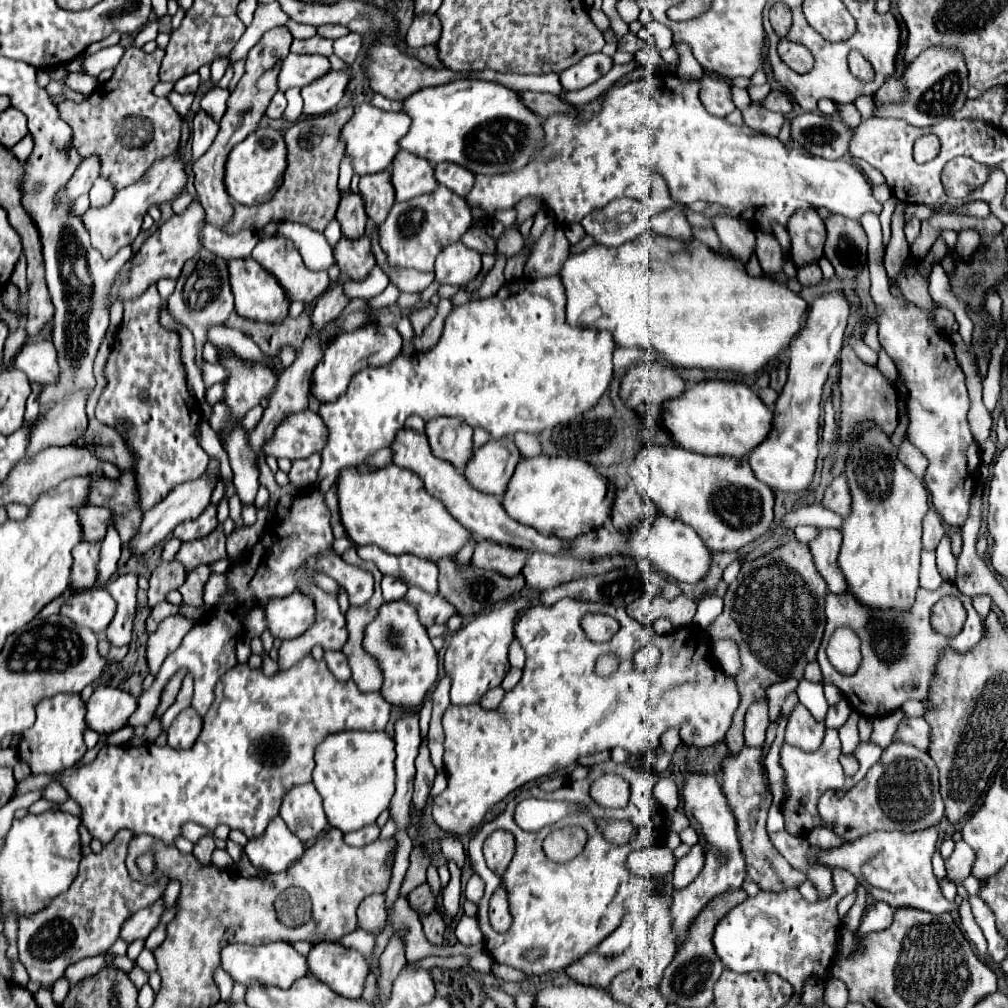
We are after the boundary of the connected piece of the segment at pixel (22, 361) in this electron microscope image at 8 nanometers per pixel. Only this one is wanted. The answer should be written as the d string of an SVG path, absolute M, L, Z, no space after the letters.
M33 339L19 351L19 361L15 357L15 367L23 371L31 381L55 383L59 379L59 363L55 345L49 339Z

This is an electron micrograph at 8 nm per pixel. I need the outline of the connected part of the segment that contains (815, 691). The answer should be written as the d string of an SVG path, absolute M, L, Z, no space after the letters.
M801 679L799 687L797 687L797 695L799 695L799 701L811 711L811 715L815 719L819 719L819 721L825 719L829 703L823 695L823 685L821 683L811 683L807 679Z

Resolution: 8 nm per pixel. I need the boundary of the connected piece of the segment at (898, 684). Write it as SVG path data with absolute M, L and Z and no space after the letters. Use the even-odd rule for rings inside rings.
M943 583L943 597L945 595L955 595L963 601L965 609L967 609L967 623L963 627L963 631L953 637L953 639L941 639L941 635L937 635L931 625L929 625L929 615L931 615L931 607L941 599L941 589L937 591L927 591L927 589L919 589L917 591L917 599L913 609L907 613L887 613L887 611L873 611L871 613L855 599L851 597L851 593L827 593L825 597L825 615L827 615L827 625L825 625L825 637L823 643L819 647L817 653L817 661L821 665L825 683L835 683L845 699L851 703L851 707L871 719L883 717L893 713L895 709L899 709L907 699L925 699L927 697L927 689L929 689L929 679L933 677L933 669L939 657L939 651L943 645L951 645L955 651L969 651L973 649L981 637L983 637L983 619L981 615L975 611L971 597L963 595L953 583ZM833 627L849 627L853 629L859 639L861 639L861 653L863 653L863 661L861 667L855 675L845 677L839 675L837 669L833 669L833 665L827 659L825 647L827 641L833 635Z

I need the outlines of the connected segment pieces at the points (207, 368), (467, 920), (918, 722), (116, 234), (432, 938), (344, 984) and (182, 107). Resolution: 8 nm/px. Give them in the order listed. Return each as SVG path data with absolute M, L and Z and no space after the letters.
M204 361L202 377L206 387L210 387L214 383L222 382L228 376L229 374L221 365Z
M463 915L455 927L455 935L463 945L479 945L483 943L483 933L479 929L479 923L475 917Z
M917 717L917 719L901 719L901 723L897 725L897 731L893 735L893 741L901 741L901 743L911 743L913 747L927 751L929 745L929 725L925 719Z
M171 153L163 159L157 159L151 169L147 171L147 175L143 175L143 179L139 183L133 183L121 191L115 193L113 201L107 207L101 209L87 209L83 213L83 223L91 235L91 245L105 257L111 259L111 255L115 255L121 247L133 243L133 239L139 235L141 231L141 223L143 223L143 215L147 213L147 209L151 205L163 205L173 201L179 193L185 191L187 187L187 171L185 171L185 163L179 155Z
M431 911L429 915L423 915L421 917L421 923L423 923L423 931L425 931L425 937L431 945L437 945L441 947L443 945L443 931L445 931L445 921L443 917L437 913L437 911Z
M315 943L307 955L309 973L327 983L335 993L351 999L359 999L367 977L367 961L353 949L345 949L339 943Z
M171 91L169 93L169 103L173 105L173 109L179 113L179 115L187 115L187 111L189 111L189 107L191 107L191 103L193 103L193 97L195 95L179 95L177 91Z

